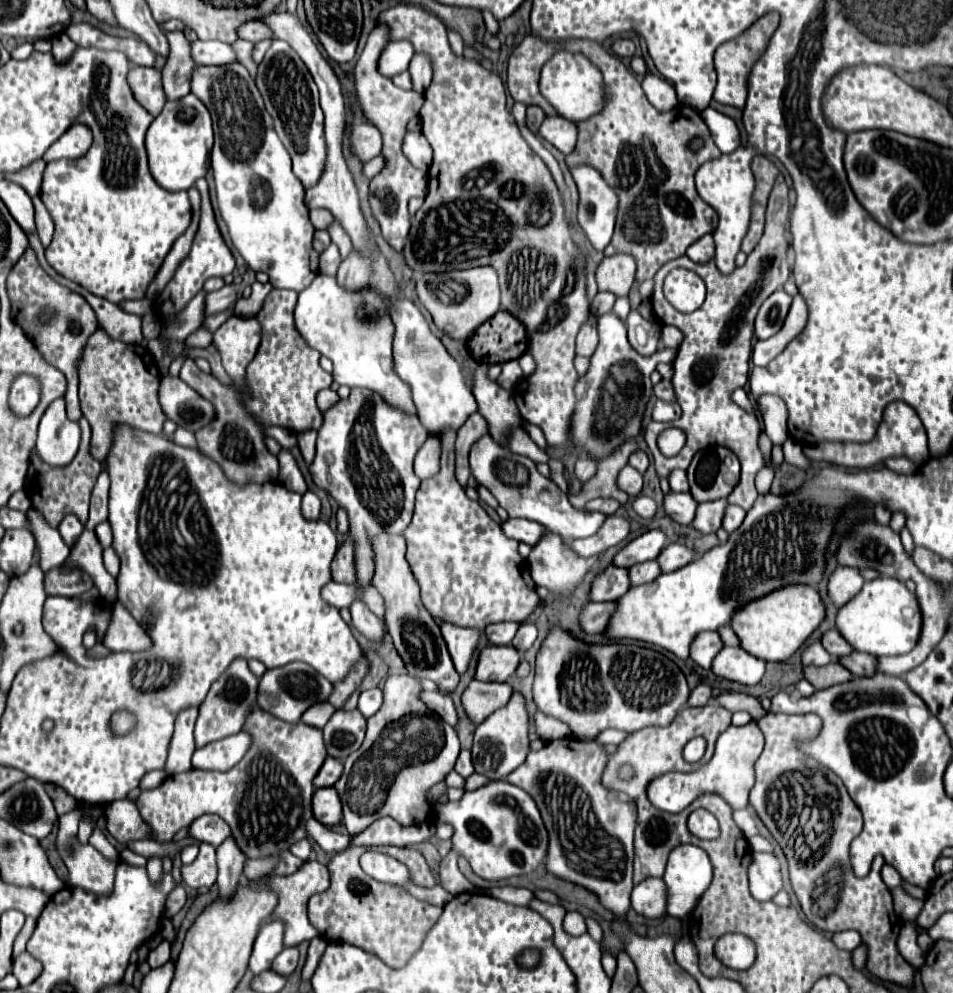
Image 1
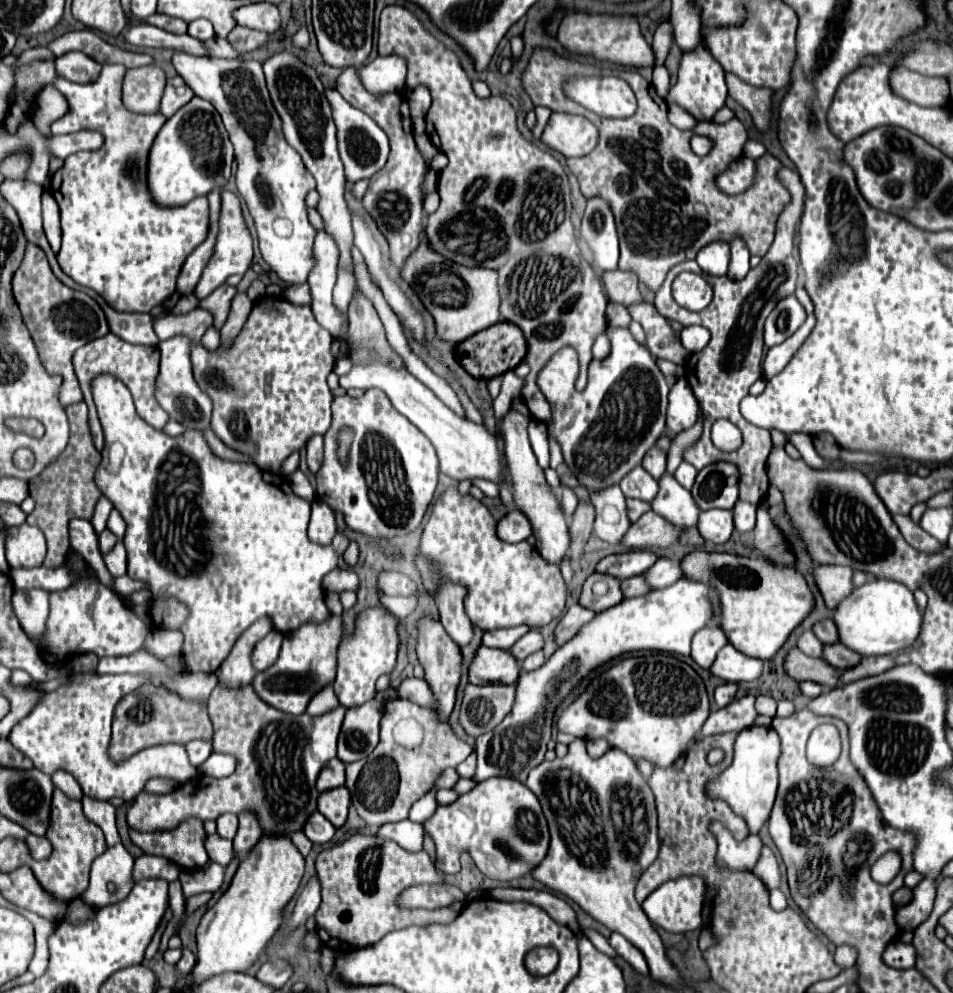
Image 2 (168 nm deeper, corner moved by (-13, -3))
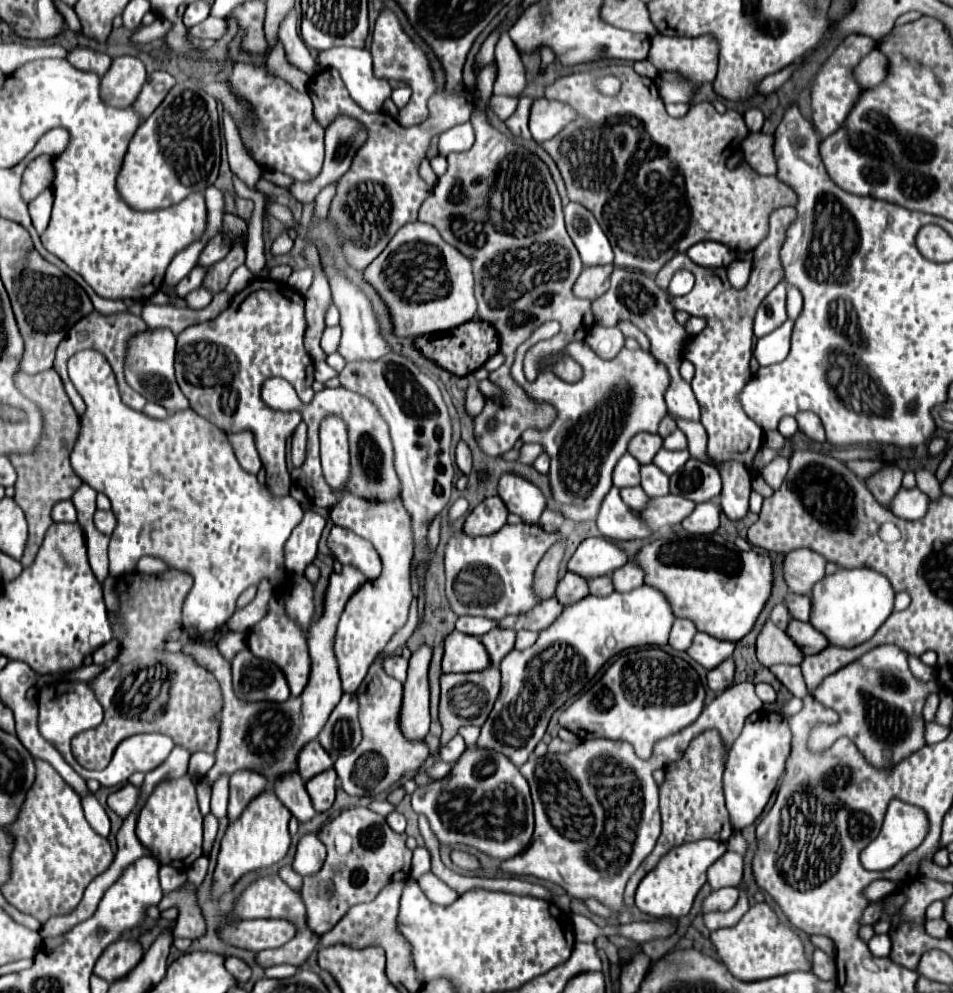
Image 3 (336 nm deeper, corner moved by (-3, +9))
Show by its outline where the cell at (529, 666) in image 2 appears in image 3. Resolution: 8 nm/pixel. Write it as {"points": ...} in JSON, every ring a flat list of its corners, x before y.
{"points":[[520,630,516,634,516,648,530,648,538,638,538,632,530,632,530,630]]}

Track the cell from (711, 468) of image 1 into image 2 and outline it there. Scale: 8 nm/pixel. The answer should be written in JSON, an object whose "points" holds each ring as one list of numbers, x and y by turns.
{"points":[[714,462,702,468,692,486,692,496,700,510,734,508,738,500,740,470,732,462]]}

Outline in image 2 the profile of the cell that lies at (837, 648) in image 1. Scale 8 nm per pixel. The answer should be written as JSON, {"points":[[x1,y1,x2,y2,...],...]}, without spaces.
{"points":[[824,620,820,624,814,626,814,634,820,638,820,642,824,644,836,644,838,642,838,630,834,620]]}

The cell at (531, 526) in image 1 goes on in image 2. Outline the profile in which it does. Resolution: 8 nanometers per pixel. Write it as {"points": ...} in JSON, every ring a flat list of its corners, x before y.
{"points":[[512,508,500,522,496,532,500,534,502,540,506,542,522,542,528,540,528,536,532,536,532,524,526,518,526,514,522,514,522,510]]}

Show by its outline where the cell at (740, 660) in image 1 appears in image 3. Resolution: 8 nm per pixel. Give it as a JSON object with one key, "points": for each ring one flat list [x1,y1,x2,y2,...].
{"points":[[698,632,694,636,690,648,686,650,686,654,690,658,694,658,698,664,702,664,706,670,716,668,720,662,724,662,728,656,732,656,732,652,734,652,732,642,712,638,712,636,702,634,702,632]]}

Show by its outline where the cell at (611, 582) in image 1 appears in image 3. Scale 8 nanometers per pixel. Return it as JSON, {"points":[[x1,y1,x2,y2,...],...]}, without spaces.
{"points":[[566,572,564,578,556,586,556,598,562,606,570,606,570,604,582,600,588,594,590,594,588,592,588,582,586,582,586,578,582,578,578,574]]}

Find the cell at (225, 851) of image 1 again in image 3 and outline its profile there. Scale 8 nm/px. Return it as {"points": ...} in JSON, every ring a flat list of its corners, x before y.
{"points":[[238,770,230,778,230,802,228,802,228,818,236,820,248,802,268,788,268,780,262,774,252,770]]}

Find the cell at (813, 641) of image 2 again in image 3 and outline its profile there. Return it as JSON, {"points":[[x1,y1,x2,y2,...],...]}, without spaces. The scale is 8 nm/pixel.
{"points":[[776,604,776,606,772,608,772,612,770,612,770,620,772,620,778,628,786,630,786,626,788,626,788,622,790,622,788,608,786,608,784,604]]}

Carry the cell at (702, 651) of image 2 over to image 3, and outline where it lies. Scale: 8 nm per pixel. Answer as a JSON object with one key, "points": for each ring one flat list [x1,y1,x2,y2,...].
{"points":[[676,618,674,626,672,626,672,632,670,632,670,638,668,638,668,644,674,650,686,650,686,646,690,646,690,642,692,642,696,632,698,630,694,628,694,624,690,620]]}

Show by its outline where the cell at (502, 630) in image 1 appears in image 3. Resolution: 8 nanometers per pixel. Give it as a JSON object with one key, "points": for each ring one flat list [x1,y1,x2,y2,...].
{"points":[[462,616,456,620,456,630,462,634,470,634,470,636,482,636,486,632,490,632,492,628,496,628,498,622,490,620,490,618,474,618,474,616]]}

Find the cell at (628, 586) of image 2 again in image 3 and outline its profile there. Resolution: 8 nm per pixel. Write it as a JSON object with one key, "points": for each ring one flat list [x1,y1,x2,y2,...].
{"points":[[602,576,602,578,590,578,590,594,594,596,608,596,614,592,610,576]]}

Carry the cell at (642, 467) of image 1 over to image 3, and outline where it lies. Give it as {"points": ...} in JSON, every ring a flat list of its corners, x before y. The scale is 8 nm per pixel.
{"points":[[638,432,628,444,628,452,640,464,650,464,660,448,662,448,662,438,658,434,648,434,648,432]]}

